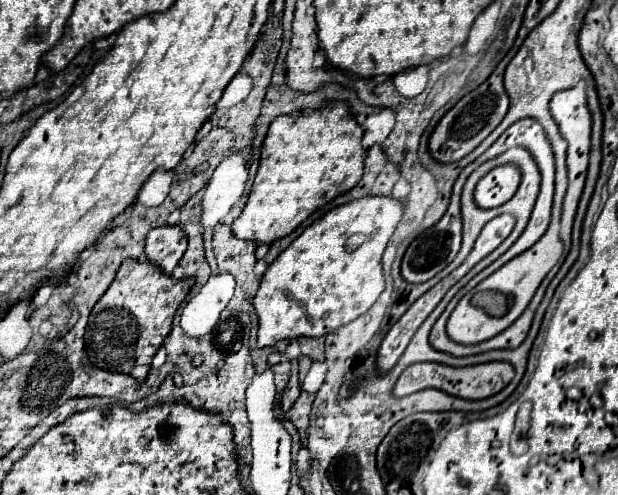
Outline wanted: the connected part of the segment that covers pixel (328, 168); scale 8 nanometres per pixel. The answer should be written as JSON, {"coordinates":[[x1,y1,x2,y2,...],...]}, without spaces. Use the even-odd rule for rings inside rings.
{"coordinates":[[327,101,311,113,299,111,273,119,263,139,261,161,249,201,233,221,235,237,273,243,289,235,317,207,355,187,363,175,365,161,361,137,363,129,343,101]]}

